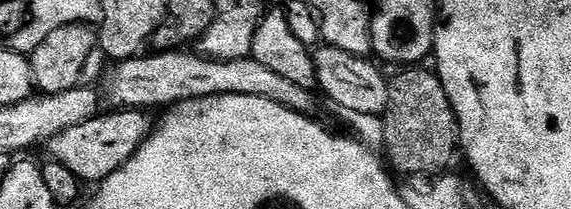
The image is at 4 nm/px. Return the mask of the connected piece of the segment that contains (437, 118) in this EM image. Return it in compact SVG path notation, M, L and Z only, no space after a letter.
M409 67L397 78L389 81L389 102L383 114L385 121L385 149L389 152L388 164L401 173L412 175L441 175L453 161L453 152L459 149L459 130L457 127L457 114L449 101L447 91L443 87L436 72L425 70L425 67Z

